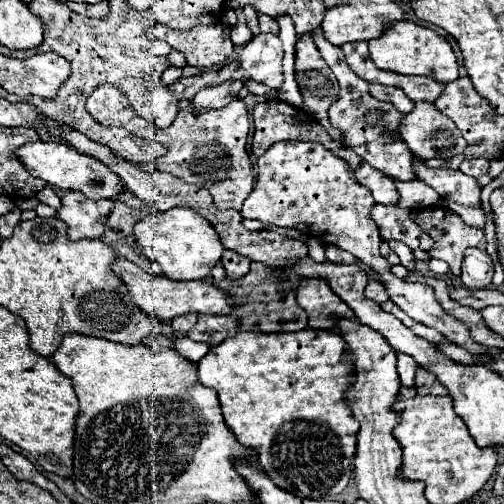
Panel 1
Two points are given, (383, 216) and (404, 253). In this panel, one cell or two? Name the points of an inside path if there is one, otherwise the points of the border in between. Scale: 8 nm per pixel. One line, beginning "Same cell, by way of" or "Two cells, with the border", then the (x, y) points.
Two cells, with the border (385, 241), (393, 240), (395, 242), (402, 242), (405, 243), (405, 246), (408, 246), (410, 247), (410, 249), (413, 250)

